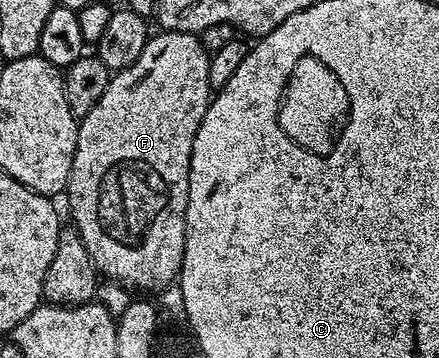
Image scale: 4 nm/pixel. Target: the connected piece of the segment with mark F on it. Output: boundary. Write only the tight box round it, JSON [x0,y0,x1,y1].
[69,30,211,294]

